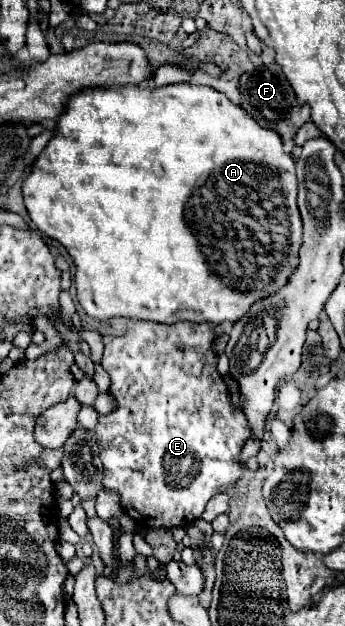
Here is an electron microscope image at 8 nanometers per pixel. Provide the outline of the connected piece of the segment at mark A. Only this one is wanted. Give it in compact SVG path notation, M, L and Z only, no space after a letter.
M176 83L160 89L120 85L88 89L68 101L64 115L58 121L56 133L38 155L30 177L24 181L22 193L24 205L36 227L44 235L58 239L74 259L78 303L92 319L106 321L114 317L130 317L168 325L186 319L194 323L220 325L224 321L240 321L248 313L252 303L266 299L268 295L276 293L276 289L282 289L292 273L298 269L298 251L302 247L302 219L296 203L298 179L294 165L296 163L292 155L284 151L282 139L276 131L260 127L240 105L234 105L224 93L216 91L214 87L194 83Z

